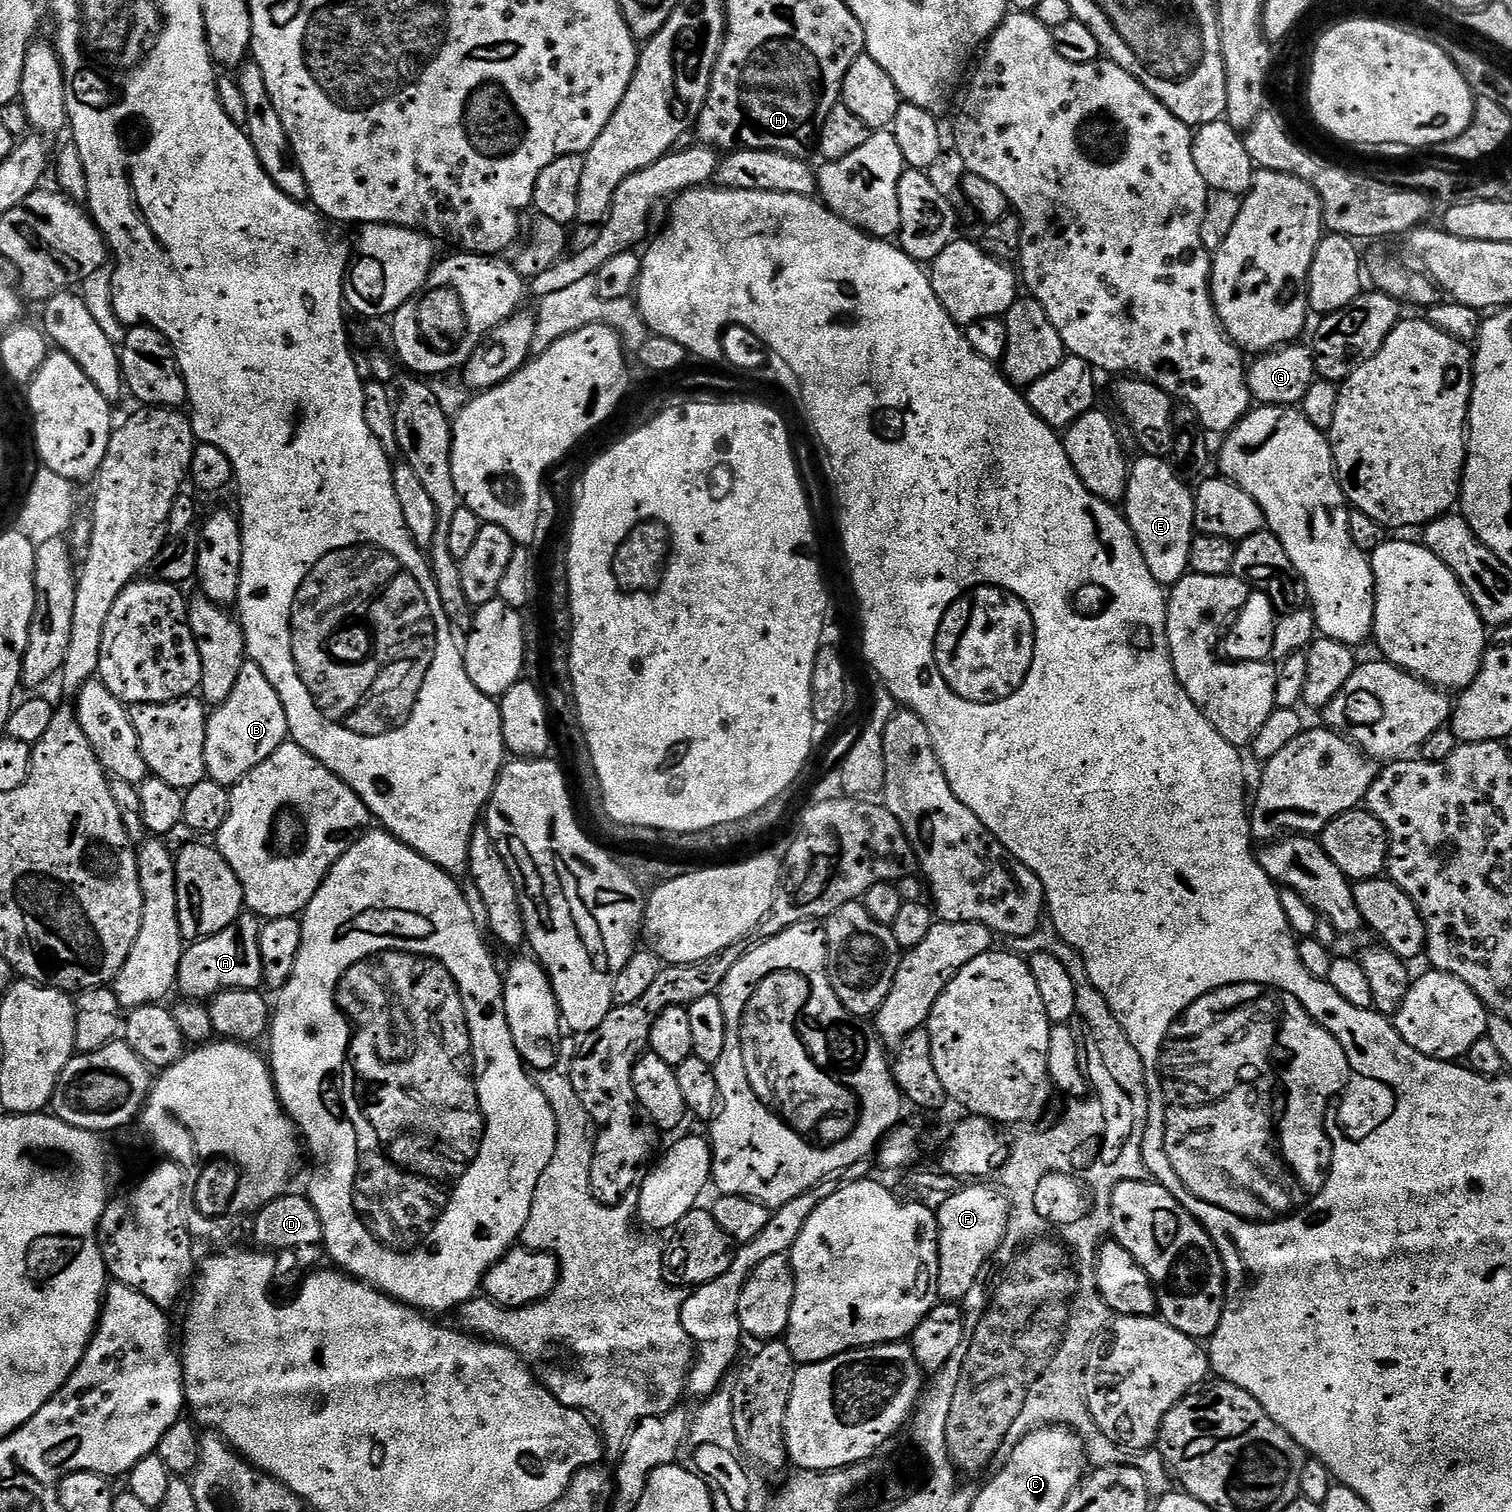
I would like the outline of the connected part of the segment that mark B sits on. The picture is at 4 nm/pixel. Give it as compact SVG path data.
M246 662L242 666L242 674L238 675L238 682L234 682L234 690L230 690L230 698L215 705L208 718L207 779L221 784L216 785L221 789L230 790L239 780L246 778L250 770L266 762L266 758L270 758L270 754L274 754L274 750L281 748L288 739L288 723L282 698L276 693L274 686L270 686L266 674L262 674L257 664Z

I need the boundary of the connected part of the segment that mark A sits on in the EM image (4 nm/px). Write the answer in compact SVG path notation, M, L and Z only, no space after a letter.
M242 914L229 928L204 940L189 943L176 979L179 991L189 1000L207 1001L229 988L259 989L264 984L262 954L258 950L261 921L252 914Z

